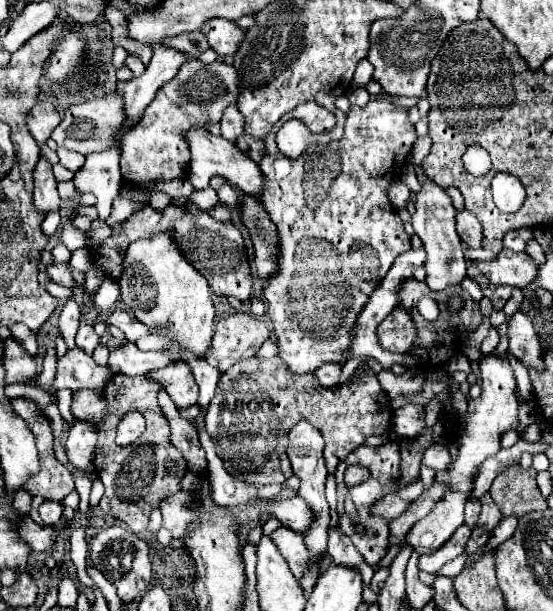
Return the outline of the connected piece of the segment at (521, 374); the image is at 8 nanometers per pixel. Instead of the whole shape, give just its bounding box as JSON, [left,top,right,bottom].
[509,354,531,398]

